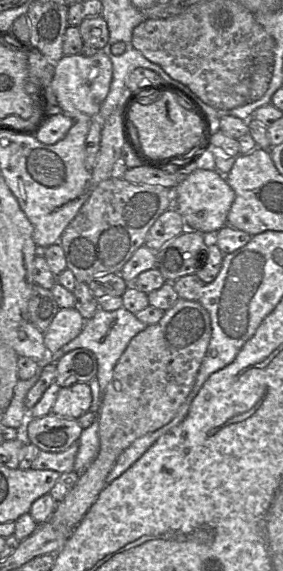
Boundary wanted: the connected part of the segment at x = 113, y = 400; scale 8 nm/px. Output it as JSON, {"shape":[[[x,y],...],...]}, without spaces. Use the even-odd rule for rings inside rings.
{"shape":[[[179,298],[170,309],[164,312],[157,323],[148,325],[130,340],[118,359],[113,369],[112,378],[105,387],[102,396],[100,393],[100,407],[97,411],[99,452],[94,461],[80,474],[78,481],[65,498],[57,502],[55,511],[48,520],[57,531],[71,536],[107,485],[106,477],[119,455],[136,439],[163,427],[174,418],[194,386],[210,342],[211,332],[210,316],[199,301]]]}

